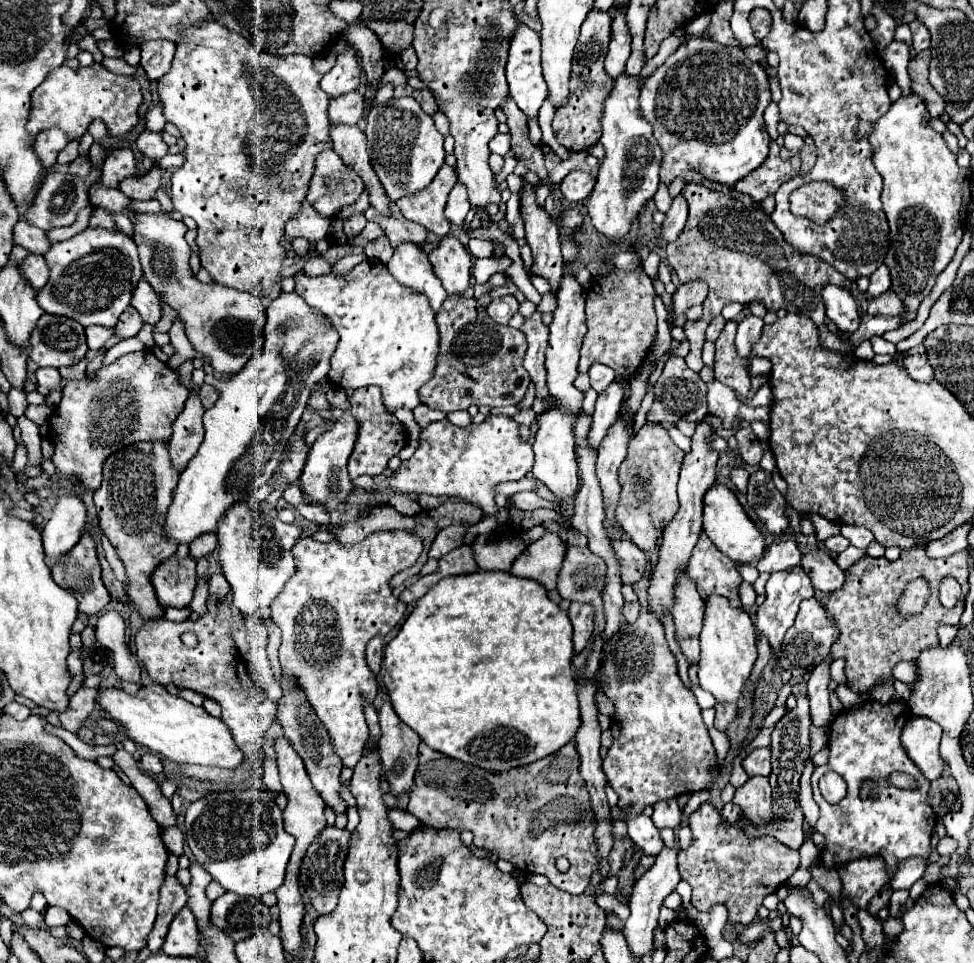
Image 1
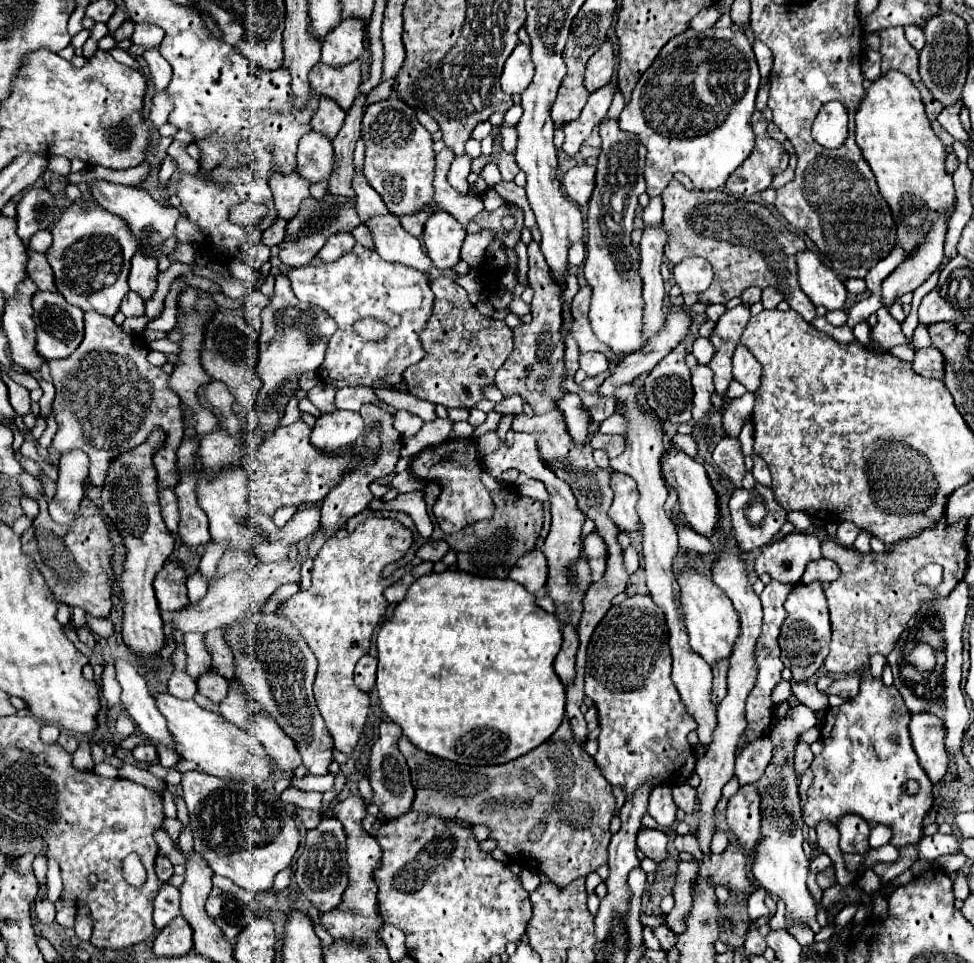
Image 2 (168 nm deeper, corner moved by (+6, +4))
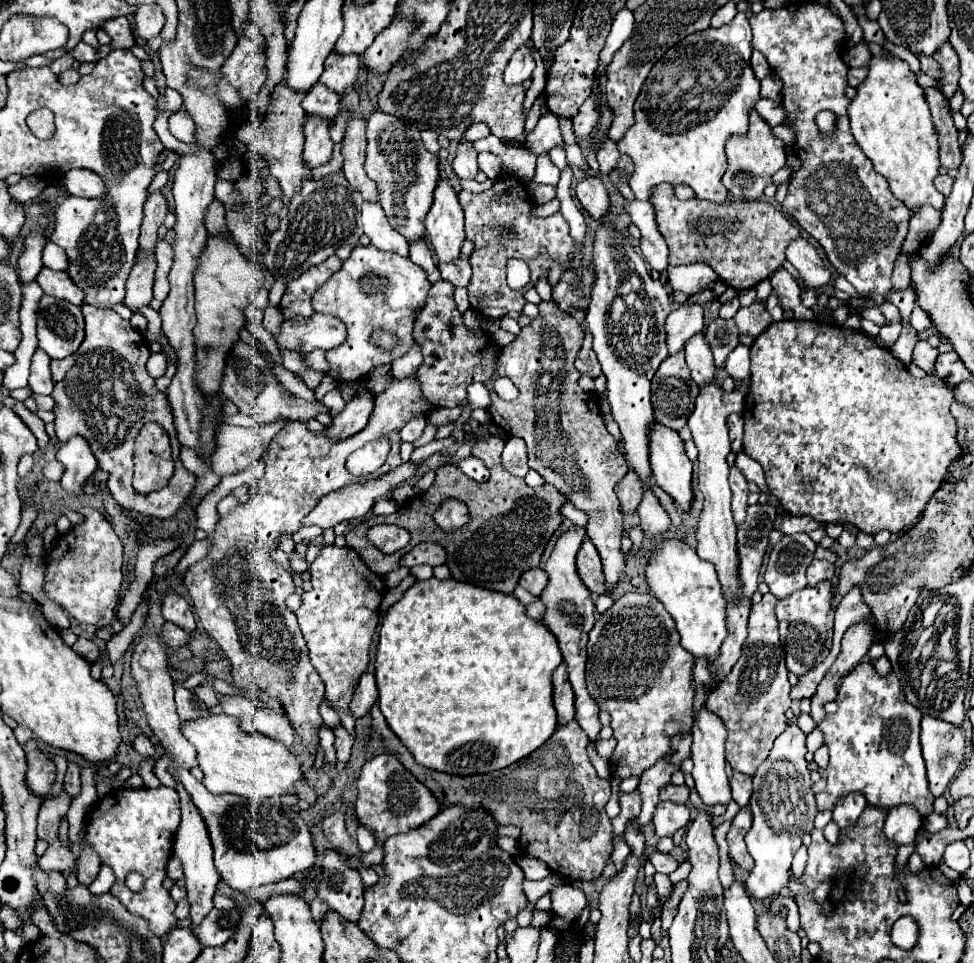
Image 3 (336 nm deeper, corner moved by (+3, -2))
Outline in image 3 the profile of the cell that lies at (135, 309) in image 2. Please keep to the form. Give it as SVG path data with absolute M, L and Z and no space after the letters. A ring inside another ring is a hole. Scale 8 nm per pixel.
M155 259L151 261L135 261L131 269L131 277L127 281L127 295L125 305L131 311L137 311L139 307L145 307L153 299L153 271L155 271Z

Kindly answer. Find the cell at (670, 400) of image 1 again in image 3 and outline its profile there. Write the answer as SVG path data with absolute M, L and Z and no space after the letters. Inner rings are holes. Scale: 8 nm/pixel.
M679 351L675 355L669 355L653 377L651 401L657 421L679 431L687 425L687 417L691 415L691 409L695 409L697 395L699 389L691 381L685 353Z

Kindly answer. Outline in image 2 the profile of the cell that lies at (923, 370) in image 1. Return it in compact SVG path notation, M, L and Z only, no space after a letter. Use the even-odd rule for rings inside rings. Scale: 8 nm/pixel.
M934 347L918 349L912 367L922 377L942 379L944 377L944 355L940 355L940 351Z

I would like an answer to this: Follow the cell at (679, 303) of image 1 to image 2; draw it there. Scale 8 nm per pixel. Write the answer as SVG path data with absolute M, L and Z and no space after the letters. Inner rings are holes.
M682 259L680 265L674 265L674 281L684 293L706 291L712 283L712 265L706 259Z

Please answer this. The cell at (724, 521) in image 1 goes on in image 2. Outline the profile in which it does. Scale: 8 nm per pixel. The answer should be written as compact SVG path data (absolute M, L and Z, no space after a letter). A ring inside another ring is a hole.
M672 443L670 451L666 451L662 455L662 477L676 491L678 503L680 503L680 513L688 521L688 525L700 535L706 535L706 537L712 535L712 531L718 523L718 505L716 505L716 493L710 485L710 479L708 479L704 467Z

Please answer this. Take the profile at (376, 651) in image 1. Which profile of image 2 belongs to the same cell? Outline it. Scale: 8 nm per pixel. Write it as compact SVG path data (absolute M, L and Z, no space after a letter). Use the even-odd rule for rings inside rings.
M364 655L358 663L356 663L356 671L354 671L354 683L356 687L360 687L360 691L370 693L376 685L376 659L372 655Z

